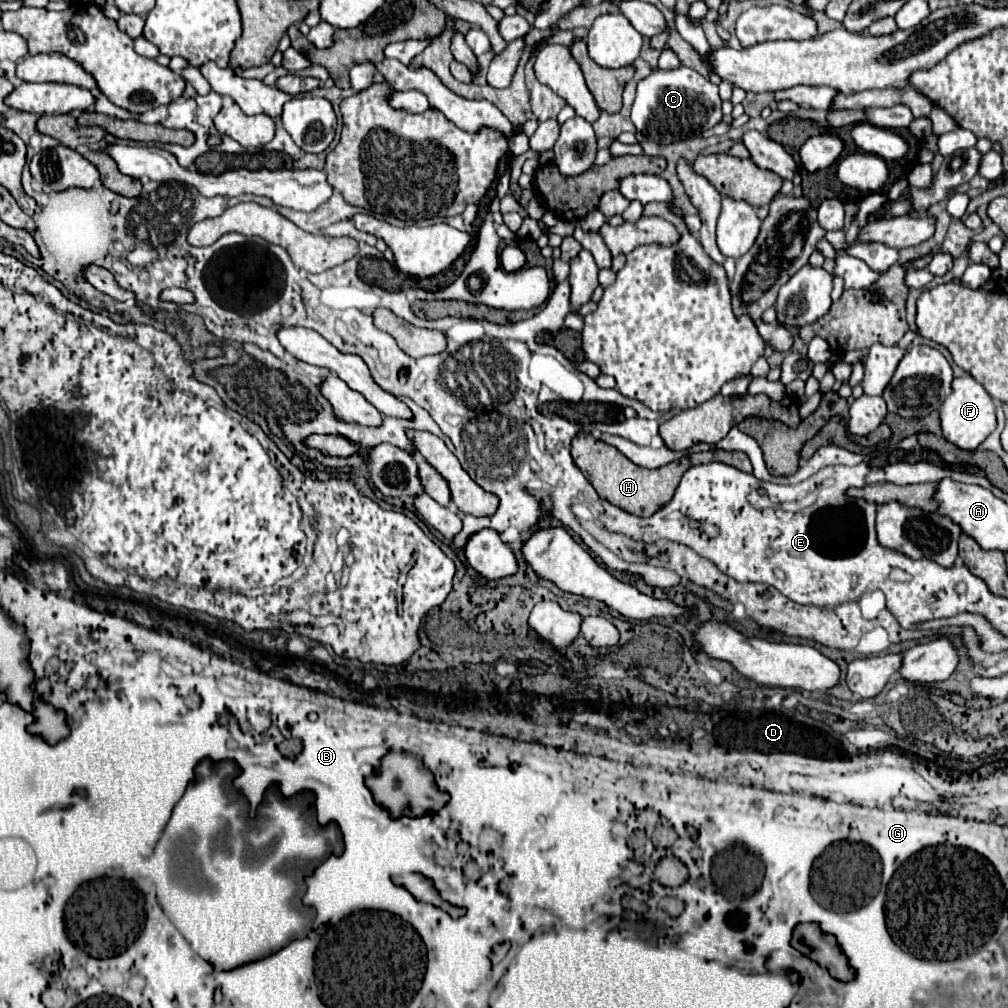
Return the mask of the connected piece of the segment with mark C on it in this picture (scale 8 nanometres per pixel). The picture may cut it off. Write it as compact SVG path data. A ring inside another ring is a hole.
M679 66L677 70L657 70L637 86L631 120L637 126L637 140L679 142L697 136L701 130L713 128L721 120L721 98L715 84L705 80L691 68Z

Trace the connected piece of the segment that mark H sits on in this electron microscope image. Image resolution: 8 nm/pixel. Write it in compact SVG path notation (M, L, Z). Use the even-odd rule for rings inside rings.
M577 434L571 442L571 456L575 460L575 464L581 468L581 472L589 478L589 482L593 484L593 488L597 490L597 494L601 498L605 498L607 502L611 502L613 506L637 514L637 516L653 516L659 508L663 508L675 494L677 488L677 480L671 482L669 478L669 464L649 470L649 468L641 468L633 462L629 462L629 458L625 458L623 454L617 454L617 450L613 450L613 446L595 440L591 434Z

